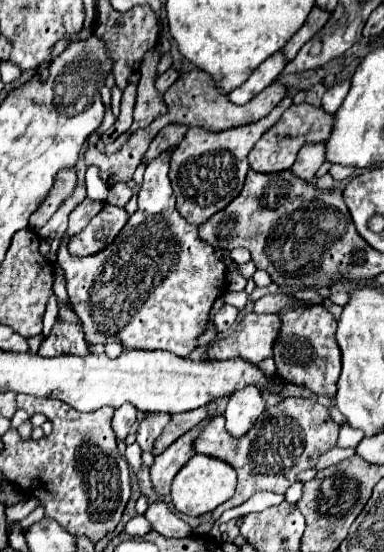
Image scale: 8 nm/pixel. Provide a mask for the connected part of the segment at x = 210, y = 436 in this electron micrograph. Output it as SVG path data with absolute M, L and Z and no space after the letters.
M285 397L277 405L269 407L265 417L259 419L243 437L231 437L225 429L223 415L217 415L205 431L195 439L197 453L219 457L227 461L237 471L237 491L235 495L213 511L219 519L225 509L245 503L251 495L259 491L285 493L297 475L305 469L313 469L323 453L335 447L339 425L329 417L327 409L313 399L305 397Z

